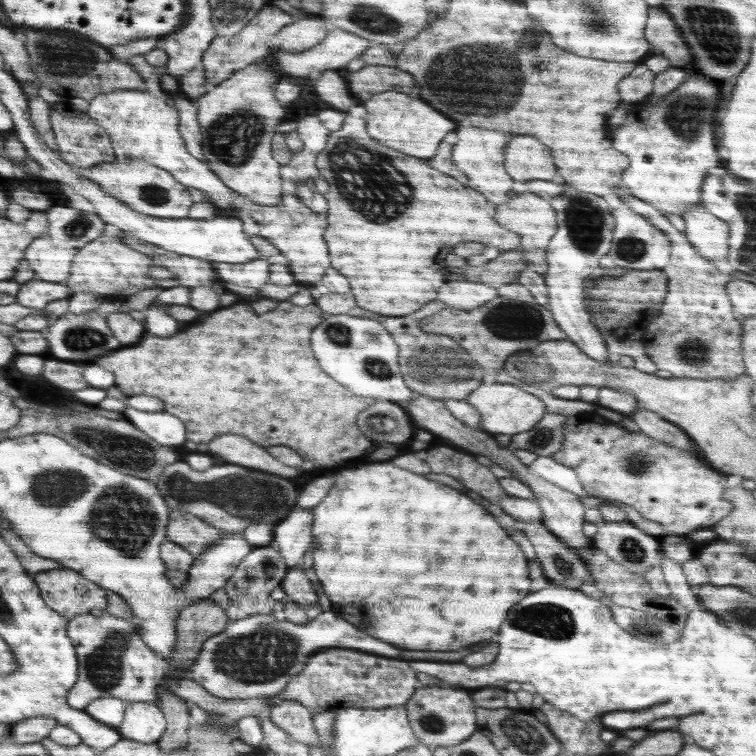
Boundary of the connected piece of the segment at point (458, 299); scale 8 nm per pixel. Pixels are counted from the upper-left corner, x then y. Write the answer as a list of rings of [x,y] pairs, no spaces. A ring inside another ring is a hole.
[[[452,280],[442,284],[438,298],[446,307],[459,310],[473,310],[487,304],[496,296],[496,290],[486,284],[476,284],[468,280]]]

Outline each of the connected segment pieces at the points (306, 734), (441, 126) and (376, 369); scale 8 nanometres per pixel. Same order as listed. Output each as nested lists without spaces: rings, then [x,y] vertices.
[[[295,700],[280,701],[270,709],[269,719],[282,727],[292,738],[304,744],[316,745],[322,750],[316,729],[313,725],[313,713],[309,708]]]
[[[397,90],[374,93],[364,106],[367,110],[365,121],[368,134],[380,144],[416,158],[432,158],[442,138],[456,128],[452,120],[430,108],[430,104],[426,104],[419,96]]]
[[[348,314],[330,316],[312,330],[310,346],[322,370],[356,396],[406,405],[416,395],[408,388],[399,369],[399,347],[392,340],[390,332],[372,318],[352,318]]]

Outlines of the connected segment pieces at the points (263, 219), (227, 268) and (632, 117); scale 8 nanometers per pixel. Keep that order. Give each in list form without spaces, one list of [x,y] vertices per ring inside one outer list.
[[[284,192],[281,200],[280,204],[266,206],[250,202],[245,197],[236,216],[243,222],[243,231],[246,234],[264,236],[288,258],[288,266],[298,282],[316,284],[322,278],[324,270],[330,266],[326,240],[322,238],[326,228],[326,216],[316,214],[312,209],[308,210],[296,194]]]
[[[262,258],[244,264],[214,264],[214,266],[220,278],[232,284],[260,288],[268,282],[268,260]]]
[[[690,76],[674,92],[663,96],[663,99],[654,103],[649,109],[643,109],[651,102],[649,97],[626,106],[629,109],[625,116],[626,120],[616,130],[618,138],[612,140],[614,148],[630,158],[630,166],[622,174],[622,186],[630,188],[631,194],[646,202],[652,202],[658,210],[662,212],[666,210],[668,214],[682,214],[686,208],[696,206],[704,176],[712,166],[720,164],[720,158],[716,154],[714,124],[712,124],[716,106],[721,100],[720,92],[720,88],[708,82],[704,76]]]

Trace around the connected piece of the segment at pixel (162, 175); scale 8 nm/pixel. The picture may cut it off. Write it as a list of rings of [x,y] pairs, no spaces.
[[[142,159],[115,160],[79,171],[84,178],[96,182],[108,194],[142,214],[160,218],[186,218],[194,203],[187,187],[178,182],[170,172]]]

